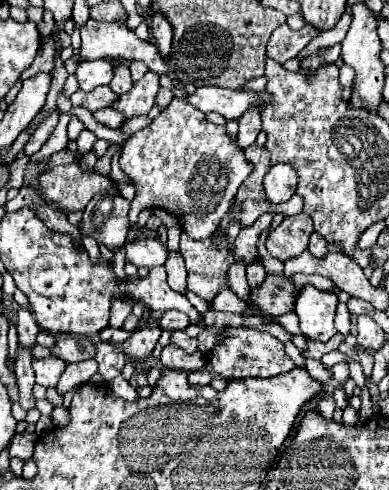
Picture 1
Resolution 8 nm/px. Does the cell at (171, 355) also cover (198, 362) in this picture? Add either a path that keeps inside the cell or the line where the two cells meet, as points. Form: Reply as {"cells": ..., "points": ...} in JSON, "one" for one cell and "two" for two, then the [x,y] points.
{"cells":"one","points":[[184,363]]}

